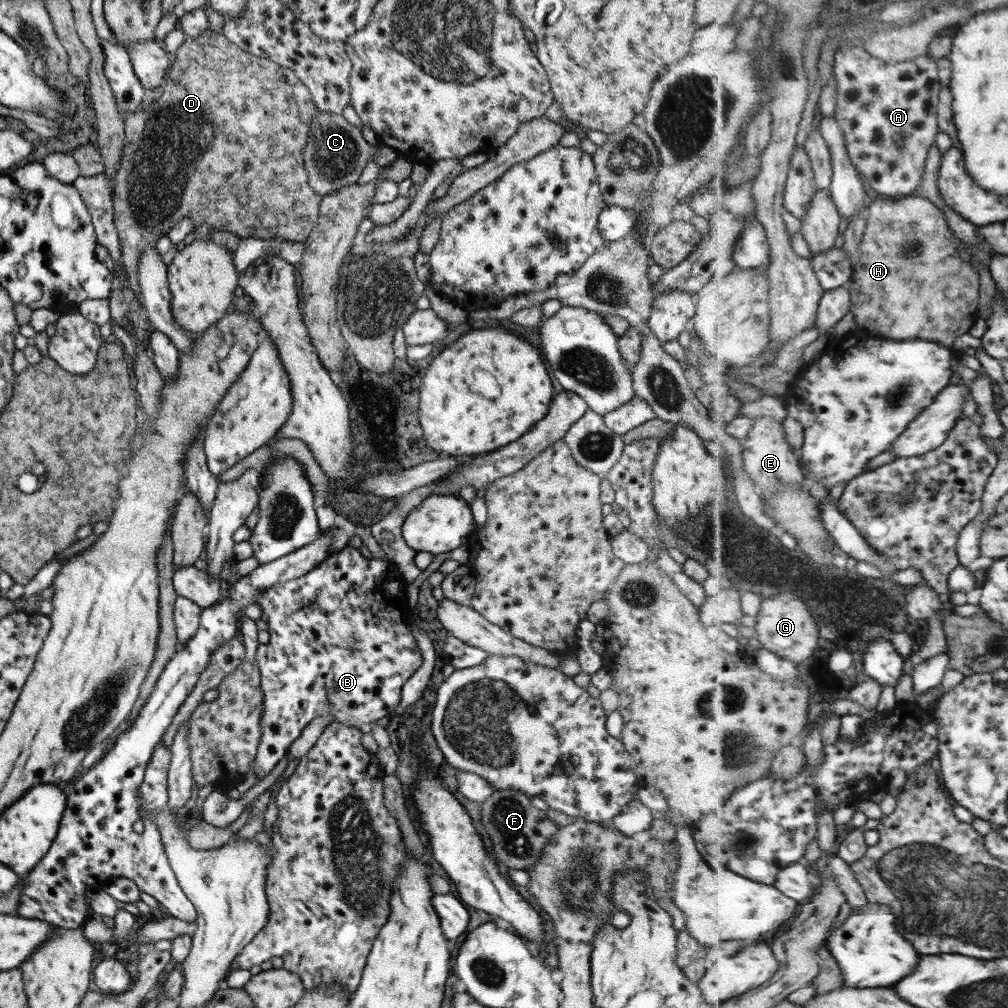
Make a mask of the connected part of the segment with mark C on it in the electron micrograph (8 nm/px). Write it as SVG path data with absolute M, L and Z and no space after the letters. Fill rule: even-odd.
M319 112L313 114L308 124L309 132L303 146L303 166L307 171L307 185L321 197L341 187L356 183L367 160L374 160L380 169L391 164L399 156L391 147L383 144L369 145L360 130L346 122L341 115Z

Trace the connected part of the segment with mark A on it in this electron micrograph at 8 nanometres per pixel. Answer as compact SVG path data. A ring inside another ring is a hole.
M865 48L841 50L835 53L834 59L833 74L837 78L835 88L838 88L835 118L845 133L846 147L853 164L876 193L890 196L915 195L919 182L924 179L929 151L937 142L940 131L938 110L943 87L937 60L927 54L913 60L885 63L866 52Z

